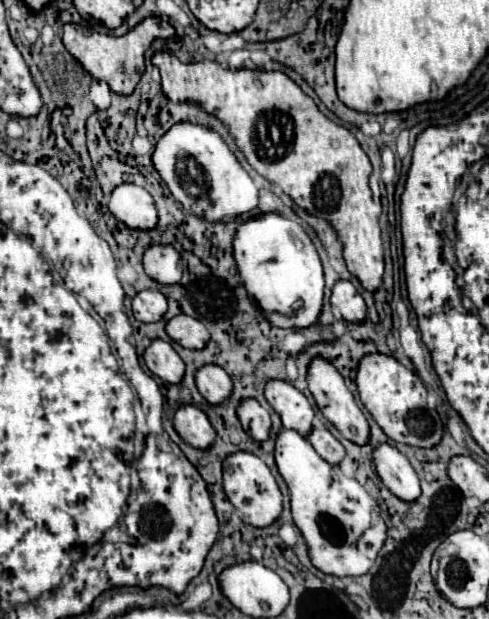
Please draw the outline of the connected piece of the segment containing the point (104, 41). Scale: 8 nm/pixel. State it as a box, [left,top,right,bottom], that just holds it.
[63,17,175,95]

